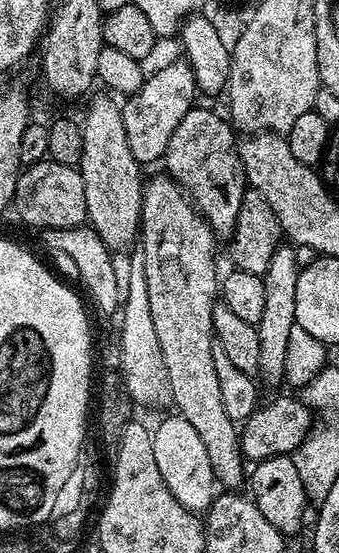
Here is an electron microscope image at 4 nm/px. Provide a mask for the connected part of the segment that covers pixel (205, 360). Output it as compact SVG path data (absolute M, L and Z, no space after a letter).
M161 172L158 178L153 178L144 183L143 193L141 196L141 229L139 231L139 249L143 252L144 260L144 272L147 279L147 296L150 297L150 309L151 320L154 321L156 339L159 340L161 359L164 362L165 371L168 374L168 384L170 399L176 408L176 411L185 418L193 428L195 432L199 434L200 440L203 441L204 447L207 451L207 458L211 461L212 472L214 479L227 490L237 490L244 485L247 478L247 466L244 458L241 455L241 441L240 431L238 425L227 416L227 412L224 411L223 396L220 395L220 383L219 376L216 375L215 360L214 360L214 345L215 336L212 324L212 312L216 300L219 296L220 281L219 274L217 278L217 264L215 262L217 258L217 242L219 242L218 235L214 234L211 227L209 227L209 221L197 211L196 206L189 201L188 194L178 186L174 178L170 178L168 173Z

